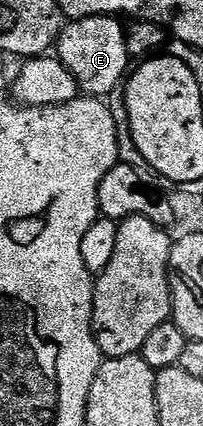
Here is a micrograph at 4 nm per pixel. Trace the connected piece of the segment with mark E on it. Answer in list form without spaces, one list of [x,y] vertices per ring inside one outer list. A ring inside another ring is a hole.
[[[85,16],[82,20],[70,20],[58,35],[56,56],[72,74],[79,89],[90,98],[110,98],[117,88],[119,91],[132,64],[123,21],[112,16]]]

